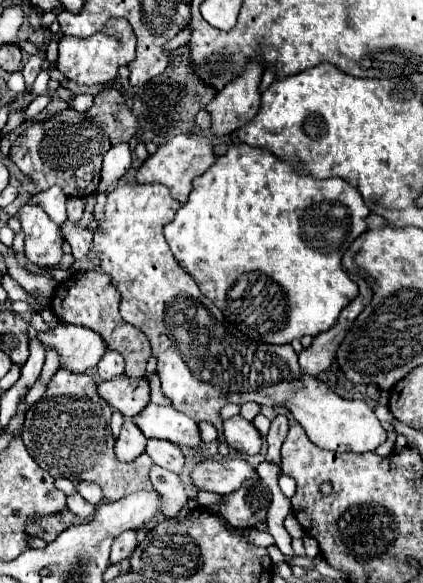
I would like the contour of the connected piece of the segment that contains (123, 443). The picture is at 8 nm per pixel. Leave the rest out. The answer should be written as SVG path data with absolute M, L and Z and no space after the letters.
M125 418L121 434L119 434L117 442L115 442L115 454L117 454L117 458L121 462L129 462L129 460L137 458L145 450L145 444L147 444L145 434L139 428L135 428L135 424L133 424L131 418Z

